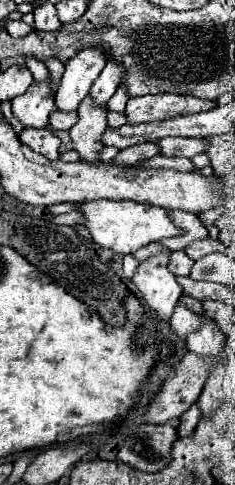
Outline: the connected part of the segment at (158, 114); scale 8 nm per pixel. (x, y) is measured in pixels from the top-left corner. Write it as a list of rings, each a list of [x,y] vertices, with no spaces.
[[[156,94],[130,98],[126,106],[126,116],[130,124],[166,120],[180,114],[196,114],[214,108],[216,102],[202,100],[196,96],[178,96],[178,94]]]

